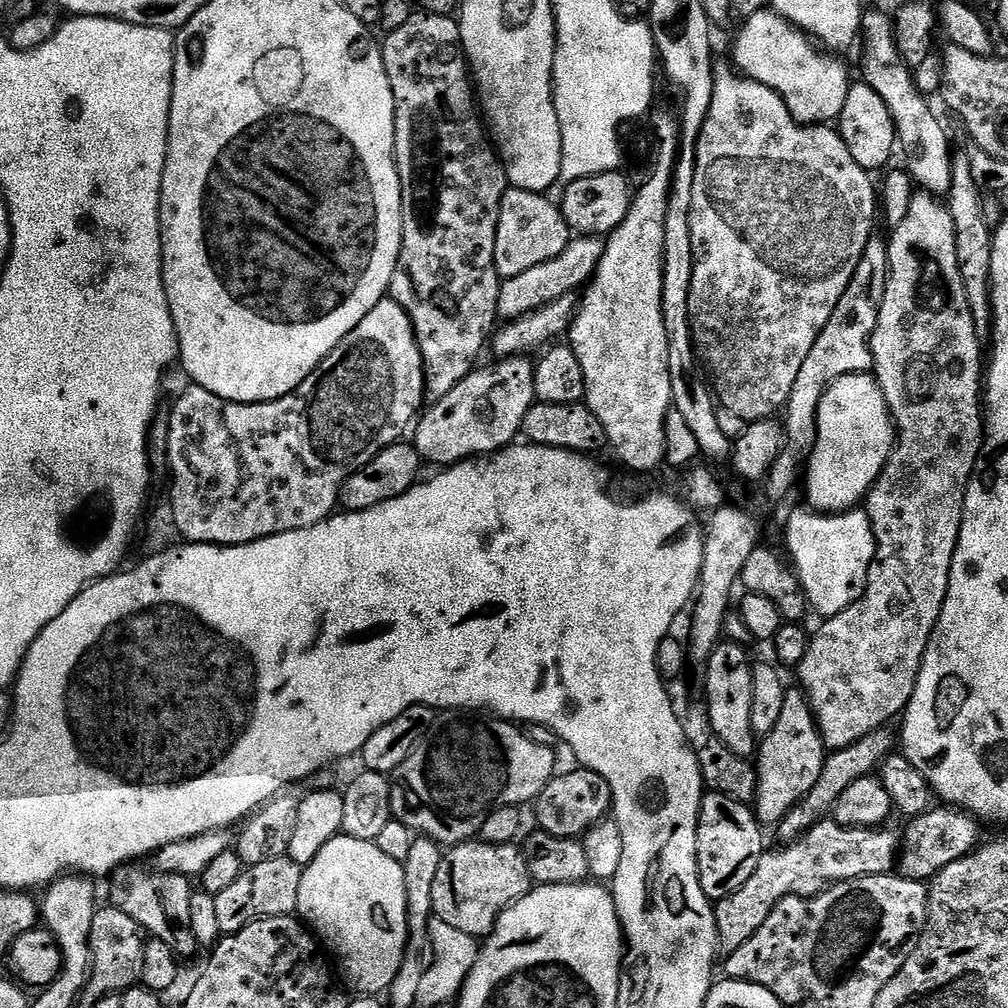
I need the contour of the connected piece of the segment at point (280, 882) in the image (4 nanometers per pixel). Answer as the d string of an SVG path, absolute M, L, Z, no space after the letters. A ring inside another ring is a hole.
M290 857L274 858L258 866L247 866L231 886L214 897L214 918L218 918L221 933L240 932L255 920L291 916L298 906L298 886L302 886L304 868Z

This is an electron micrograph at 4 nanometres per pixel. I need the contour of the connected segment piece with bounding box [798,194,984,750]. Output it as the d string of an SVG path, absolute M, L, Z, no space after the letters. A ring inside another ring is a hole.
M931 194L913 195L906 218L897 228L891 229L888 242L888 276L882 294L882 304L878 310L878 322L872 335L872 366L876 384L882 390L888 413L893 418L896 429L896 443L888 460L884 464L882 474L876 479L866 497L866 511L872 523L872 537L876 539L876 553L870 562L870 570L864 578L864 592L842 614L834 614L823 621L817 632L811 633L806 650L806 658L802 658L798 675L799 687L802 689L808 705L812 707L812 716L816 720L816 728L820 732L825 749L845 748L858 738L866 738L874 730L887 725L901 715L908 707L910 698L916 689L916 679L926 654L926 646L932 637L934 626L942 614L942 606L946 602L952 559L958 546L960 527L964 517L964 490L968 486L976 459L980 457L980 447L984 445L984 418L982 415L982 356L980 360L980 344L982 337L976 333L976 323L970 314L970 302L966 302L966 286L962 286L962 274L958 274L958 250L954 250L954 222L948 216L947 207Z

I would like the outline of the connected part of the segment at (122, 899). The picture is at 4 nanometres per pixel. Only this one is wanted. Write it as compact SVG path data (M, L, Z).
M125 866L115 873L116 889L111 903L121 908L151 939L166 942L177 957L192 956L198 951L196 935L192 929L193 881L186 876L166 874L159 870L143 872L140 866Z

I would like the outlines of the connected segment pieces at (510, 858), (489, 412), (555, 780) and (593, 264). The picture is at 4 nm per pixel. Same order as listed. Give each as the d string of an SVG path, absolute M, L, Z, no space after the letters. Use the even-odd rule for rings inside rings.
M479 838L449 847L434 878L435 919L477 938L487 937L496 920L514 902L528 895L534 881L523 851L515 843L485 844Z
M509 356L495 362L493 368L477 367L469 372L450 394L446 394L446 398L431 405L432 412L425 411L419 417L414 428L414 447L421 461L433 460L440 464L436 466L451 466L461 460L498 452L521 435L526 414L538 400L535 394L536 364L528 356Z
M580 766L577 769L577 772L561 771L553 776L540 797L534 801L536 820L540 823L537 824L539 831L554 834L558 838L574 840L583 837L585 832L609 815L612 791L608 783L598 773L588 768Z
M576 236L568 241L566 250L562 250L558 258L550 258L550 262L542 262L531 270L525 270L524 273L503 281L498 294L497 317L504 322L517 320L546 307L558 298L571 296L583 289L596 275L596 267L602 262L604 245L605 241L599 236Z

